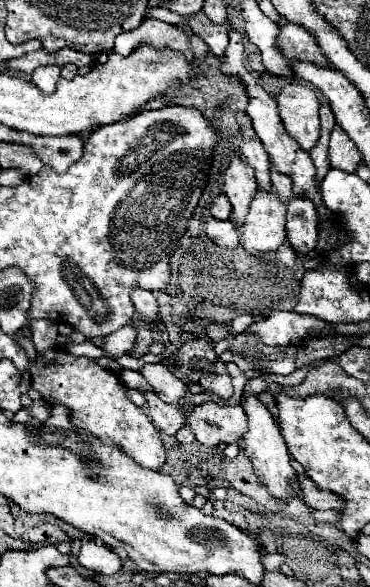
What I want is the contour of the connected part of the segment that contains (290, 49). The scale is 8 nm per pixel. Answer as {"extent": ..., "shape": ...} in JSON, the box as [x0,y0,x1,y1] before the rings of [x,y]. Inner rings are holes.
{"extent":[276,21,337,71],"shape":[[[287,21],[278,27],[280,27],[280,33],[276,37],[276,47],[282,49],[282,53],[288,59],[337,71],[325,57],[323,58],[315,39],[302,26]]]}

